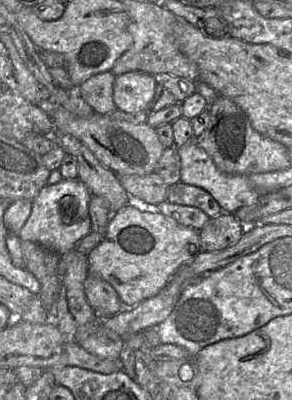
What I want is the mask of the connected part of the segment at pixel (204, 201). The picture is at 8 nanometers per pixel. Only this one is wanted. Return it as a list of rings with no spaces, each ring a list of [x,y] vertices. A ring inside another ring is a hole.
[[[181,182],[170,186],[167,201],[173,204],[199,208],[209,218],[222,213],[220,205],[210,193],[202,188]]]

